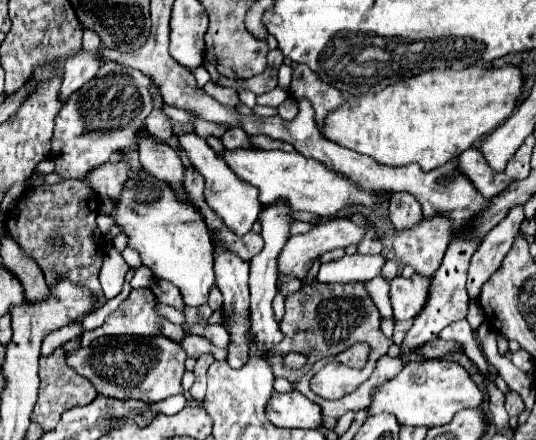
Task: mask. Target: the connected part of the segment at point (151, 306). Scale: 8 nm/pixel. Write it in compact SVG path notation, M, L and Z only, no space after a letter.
M137 288L137 290L131 290L129 298L105 320L103 326L95 328L95 330L89 330L81 336L81 344L83 346L89 346L95 338L99 336L165 336L165 338L171 338L175 342L181 342L185 332L183 332L183 326L177 326L173 322L169 322L167 318L163 318L159 312L157 312L157 298L153 296L153 292L149 288Z

